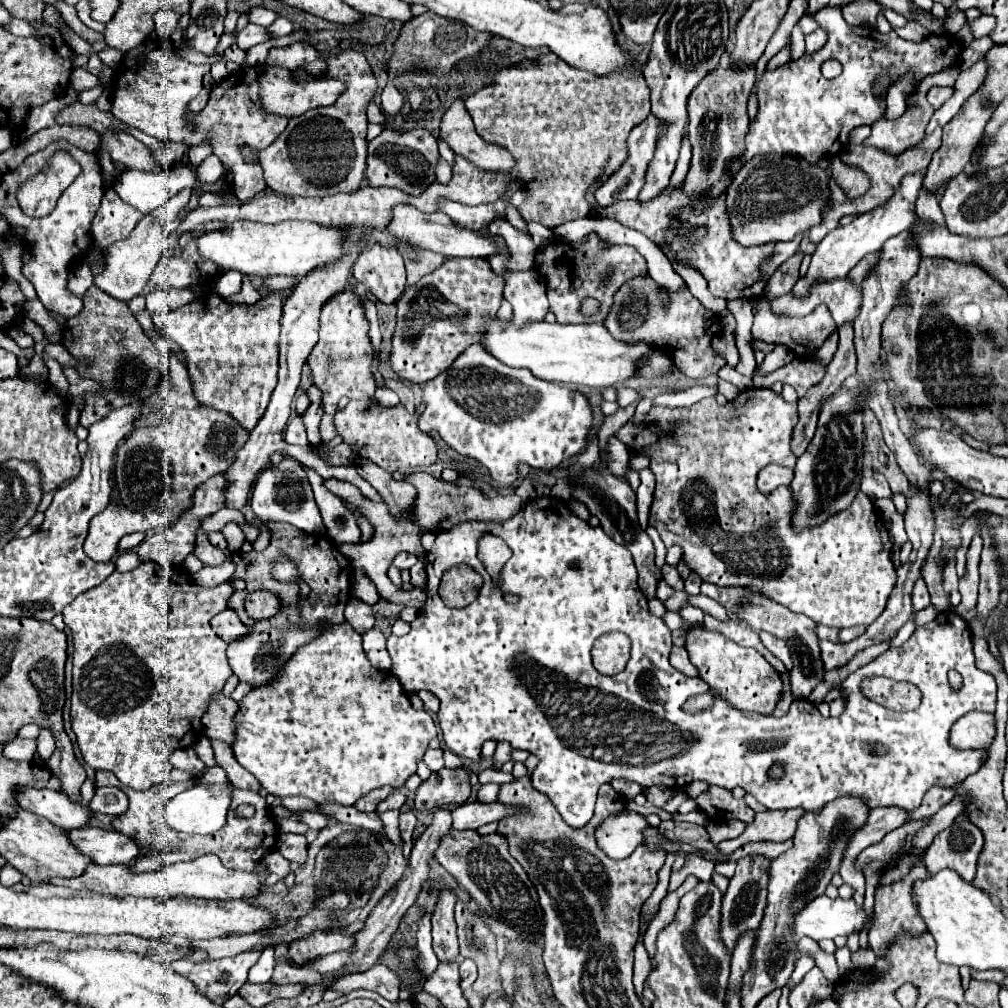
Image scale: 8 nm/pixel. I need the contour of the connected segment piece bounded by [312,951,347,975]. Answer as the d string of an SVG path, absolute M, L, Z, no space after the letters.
M347 951L331 953L331 955L327 955L327 957L317 959L317 961L312 964L312 968L315 969L315 971L319 971L321 975L325 975L325 973L333 973L333 971L337 971L337 967L343 965L343 959L347 959Z

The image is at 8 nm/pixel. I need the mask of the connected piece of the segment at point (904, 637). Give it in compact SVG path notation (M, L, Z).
M913 614L898 631L897 635L893 637L893 641L891 641L891 647L899 647L899 645L905 643L905 641L907 641L911 637L915 630L915 617Z

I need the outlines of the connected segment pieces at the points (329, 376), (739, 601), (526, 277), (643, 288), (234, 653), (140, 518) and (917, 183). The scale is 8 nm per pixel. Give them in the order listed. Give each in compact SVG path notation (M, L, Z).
M351 289L335 295L327 307L321 311L321 331L319 331L319 341L313 347L307 365L311 367L313 381L315 385L323 391L323 405L325 405L325 415L321 423L321 435L323 443L329 443L335 437L335 427L331 423L333 411L337 411L337 401L341 397L349 399L373 399L377 384L371 373L371 363L373 363L373 347L369 341L369 323L363 313L361 299L357 293Z
M703 583L701 591L703 591L703 595L707 595L707 597L715 599L717 603L721 603L731 615L735 615L735 617L743 619L745 623L749 623L749 627L753 631L773 633L775 637L779 637L779 639L783 639L787 643L787 647L791 649L793 663L795 663L795 667L789 673L789 683L791 683L791 695L793 695L793 699L809 697L809 693L815 689L815 685L823 681L825 669L823 669L823 663L821 663L821 657L819 657L819 645L817 645L819 639L815 635L815 627L817 625L809 617L795 615L787 607L775 605L775 603L771 603L771 599L765 599L761 595L755 595L755 593L749 593L747 589L741 589L741 587L709 589L707 583Z
M505 253L495 255L495 259L489 259L491 269L497 275L503 275L503 279L507 279L505 299L513 307L515 327L521 327L527 321L529 323L543 321L547 311L549 311L545 281L541 279L541 275L537 271L507 273L505 271L505 263L507 261L509 261L509 255L505 255Z
M647 273L625 281L615 293L613 307L603 325L615 339L623 339L627 343L647 339L647 343L655 343L655 347L669 347L669 353L675 357L679 371L687 377L701 379L715 375L727 361L711 347L713 335L709 331L707 309L689 293L689 289L681 289L677 293L667 289L669 307L665 307L659 297L659 289L661 287Z
M293 627L293 629L283 629L283 631L275 629L271 633L259 633L259 635L249 633L247 639L239 639L239 643L231 643L227 647L231 669L241 681L247 681L251 687L259 687L259 683L269 683L273 675L279 671L279 667L283 667L283 663L287 663L287 659L295 653L295 649L315 639L319 631L321 627L311 627L307 631L301 627Z
M111 501L111 505L95 515L89 525L89 535L85 539L85 553L97 563L107 563L117 553L117 545L123 535L135 531L149 531L165 525L165 519L159 511L137 513L121 503Z
M917 171L917 173L911 173L911 175L905 175L899 189L891 195L891 199L879 207L875 207L873 211L869 213L863 213L859 217L855 217L849 225L841 225L837 229L833 229L819 245L817 245L817 251L813 253L813 259L811 259L811 267L809 267L809 273L807 277L799 279L793 287L793 293L795 295L807 295L807 287L811 283L815 283L815 279L837 279L837 277L847 277L847 273L867 255L867 253L873 253L873 251L881 251L883 243L889 239L889 237L895 237L899 235L901 231L909 229L917 217L915 217L915 201L919 197L919 191L921 191L921 185L923 185L923 177L925 173L923 171Z

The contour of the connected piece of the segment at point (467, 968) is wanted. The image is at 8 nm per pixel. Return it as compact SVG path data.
M463 959L461 961L461 987L463 991L467 991L477 979L477 967L475 967L475 961L471 959Z

